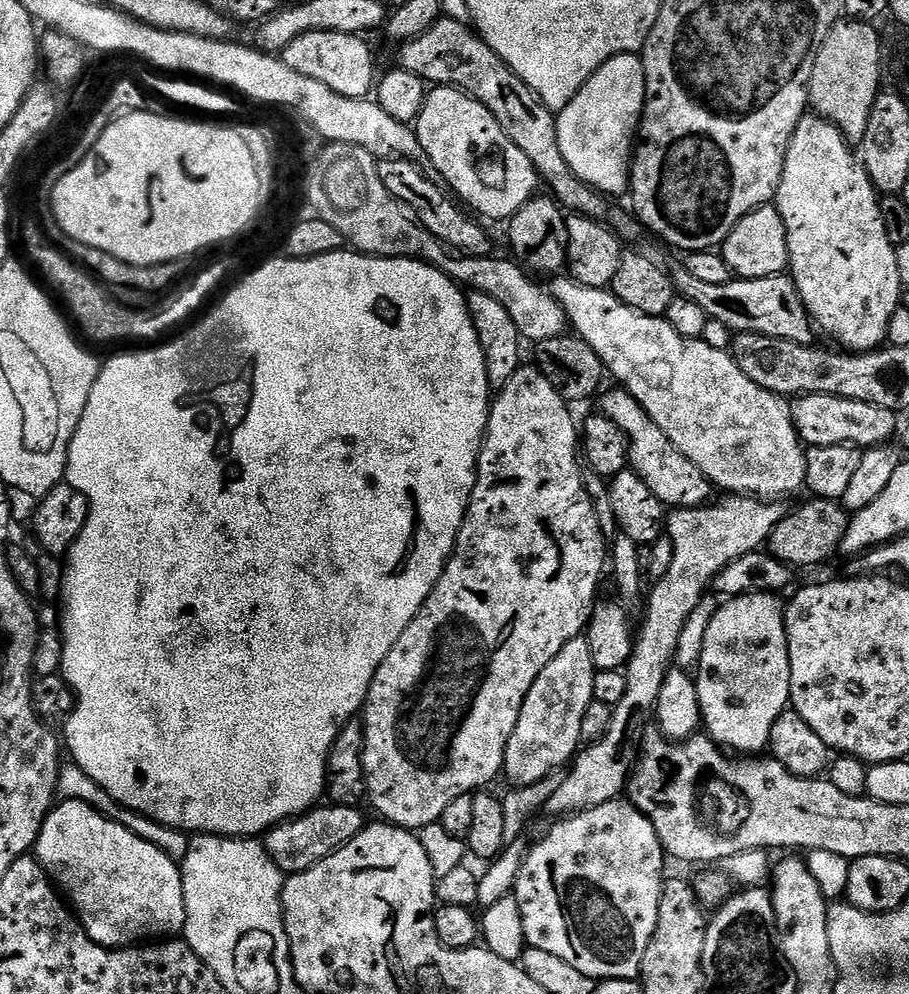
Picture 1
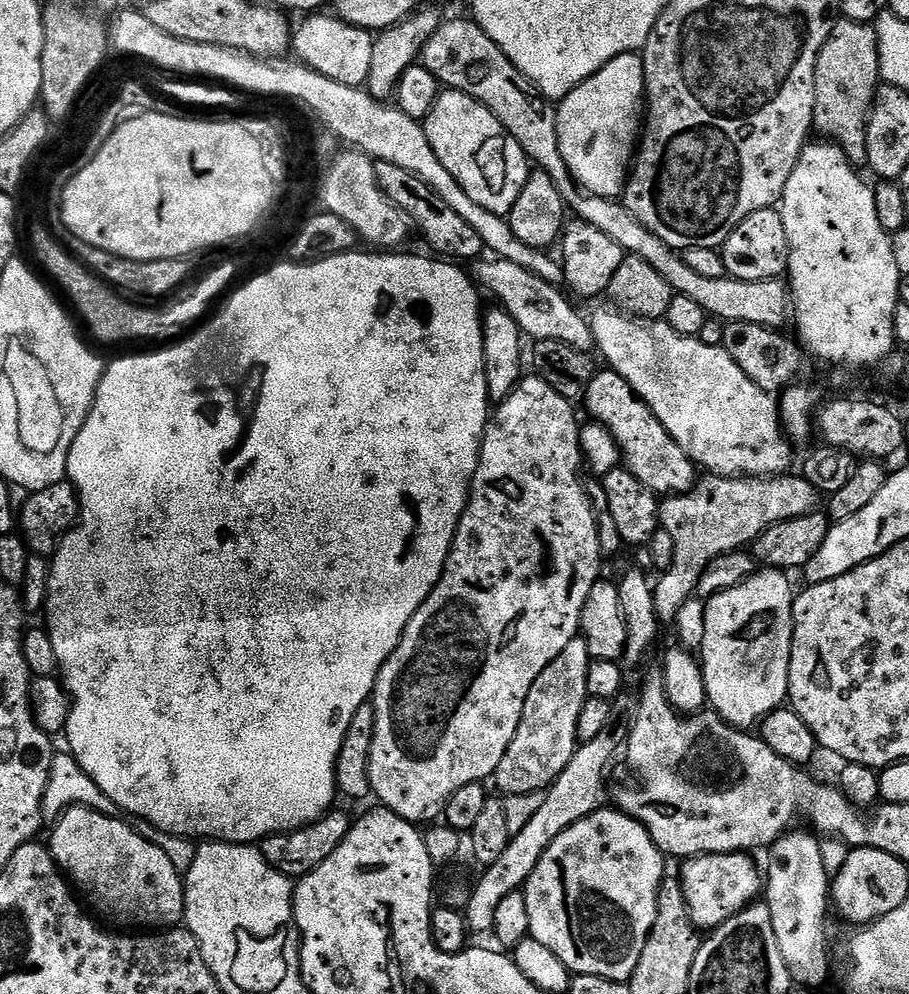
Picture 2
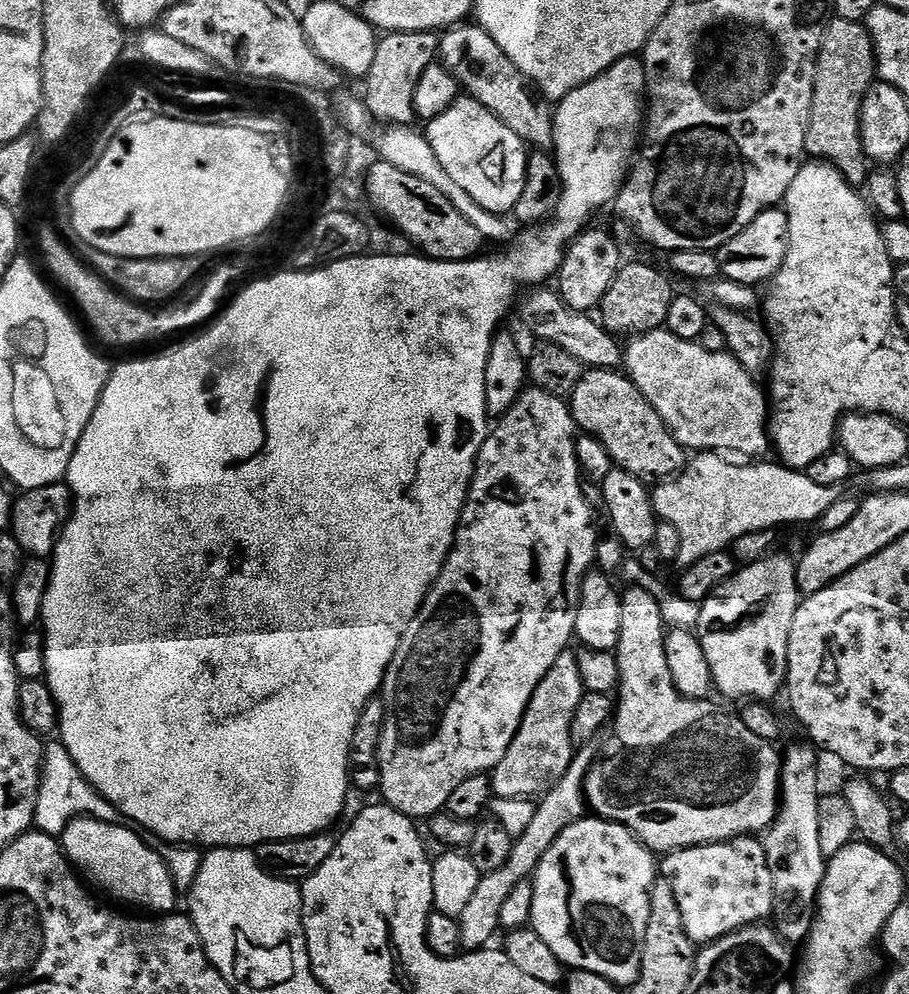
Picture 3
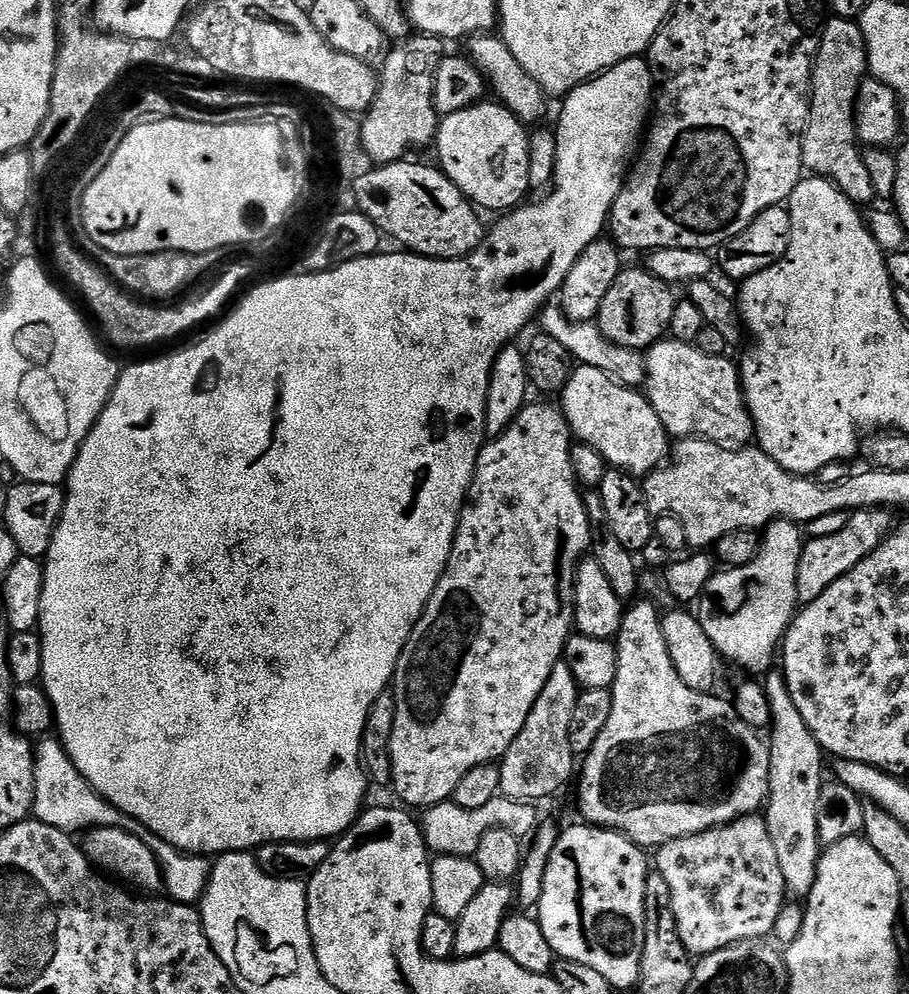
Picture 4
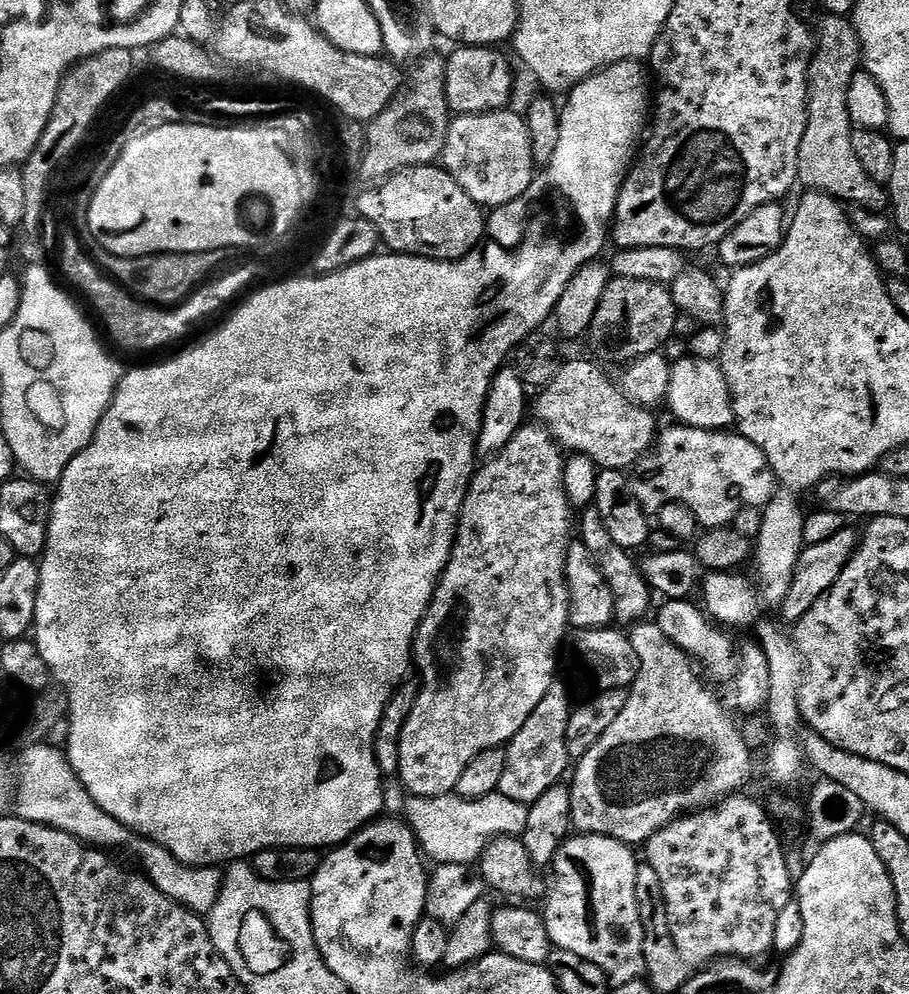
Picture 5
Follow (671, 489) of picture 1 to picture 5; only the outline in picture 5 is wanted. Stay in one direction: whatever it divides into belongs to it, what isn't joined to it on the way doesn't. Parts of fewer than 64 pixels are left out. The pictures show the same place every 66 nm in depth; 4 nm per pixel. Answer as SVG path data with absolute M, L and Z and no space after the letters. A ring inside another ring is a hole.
M572 360L561 367L560 372L544 388L539 389L534 400L534 416L539 423L548 429L552 439L561 449L572 454L590 457L601 469L619 468L631 469L640 463L640 459L650 451L656 443L658 427L651 411L646 408L637 408L631 404L624 393L615 383L608 381L608 376L600 368L595 368L588 360Z

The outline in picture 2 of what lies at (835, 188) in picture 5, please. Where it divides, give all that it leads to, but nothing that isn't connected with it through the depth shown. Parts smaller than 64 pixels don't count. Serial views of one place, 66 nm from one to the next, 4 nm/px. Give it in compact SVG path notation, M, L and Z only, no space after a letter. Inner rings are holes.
M840 18L832 25L832 33L822 46L816 63L816 101L812 115L812 127L821 132L825 141L841 148L849 164L864 166L866 154L866 130L868 113L876 90L880 87L880 55L876 29L871 23Z

